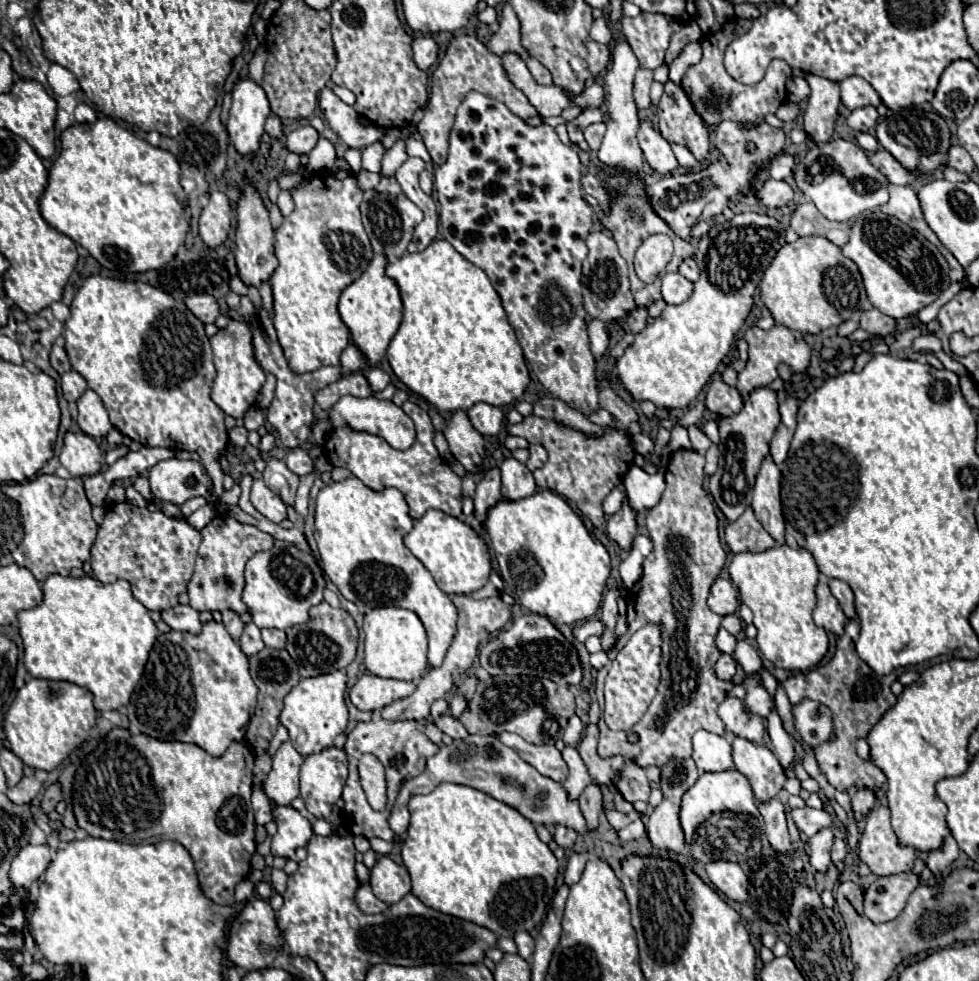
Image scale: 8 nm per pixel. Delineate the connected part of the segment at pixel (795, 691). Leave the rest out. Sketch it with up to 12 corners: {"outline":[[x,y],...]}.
{"outline":[[842,634],[828,664],[782,682],[790,704],[832,710],[836,738],[816,746],[836,790],[884,788],[856,754],[896,704],[890,684]]}

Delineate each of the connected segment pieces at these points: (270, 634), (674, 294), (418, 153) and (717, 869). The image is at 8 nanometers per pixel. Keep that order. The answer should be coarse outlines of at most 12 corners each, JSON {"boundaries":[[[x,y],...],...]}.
{"boundaries":[[[274,628],[262,630],[262,640],[268,648],[282,650],[286,634]],[[678,272],[662,276],[666,304],[682,304],[692,282]],[[406,138],[408,156],[430,162],[424,142]],[[738,862],[706,864],[710,882],[744,902],[748,878]]]}

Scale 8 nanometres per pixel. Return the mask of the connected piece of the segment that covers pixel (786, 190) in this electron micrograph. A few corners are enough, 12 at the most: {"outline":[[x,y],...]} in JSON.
{"outline":[[768,180],[758,198],[768,208],[792,202],[794,190],[786,180]]}

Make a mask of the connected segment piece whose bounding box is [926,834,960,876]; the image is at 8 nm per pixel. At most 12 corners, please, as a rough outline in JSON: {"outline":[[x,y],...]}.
{"outline":[[944,836],[926,856],[926,866],[940,876],[958,858],[956,840]]}

